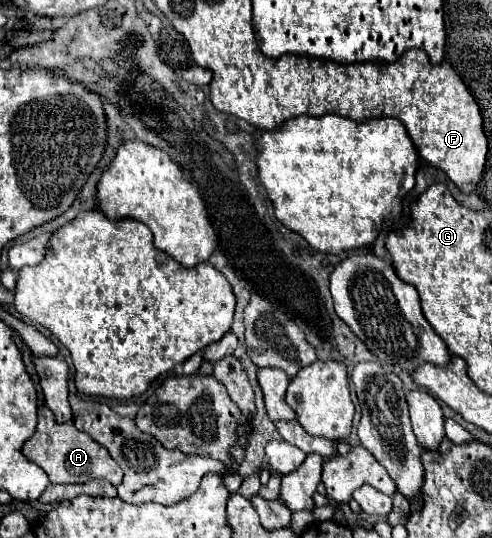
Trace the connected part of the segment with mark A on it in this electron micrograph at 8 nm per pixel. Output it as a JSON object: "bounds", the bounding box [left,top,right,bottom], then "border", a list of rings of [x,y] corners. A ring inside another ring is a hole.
{"bounds":[21,407,123,487],"border":[[[39,407],[37,411],[37,429],[31,439],[25,441],[21,447],[21,453],[37,463],[49,477],[51,483],[87,483],[91,479],[107,479],[115,487],[123,479],[121,467],[113,461],[107,449],[103,449],[97,441],[93,441],[87,433],[77,431],[71,421],[67,423],[57,423],[49,407]]]}

